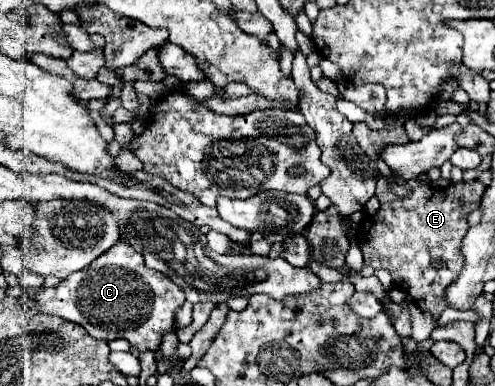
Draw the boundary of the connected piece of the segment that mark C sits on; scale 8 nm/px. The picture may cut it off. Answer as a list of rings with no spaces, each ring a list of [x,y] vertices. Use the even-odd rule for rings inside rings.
[[[122,241],[90,263],[90,267],[60,281],[54,289],[40,289],[36,295],[42,313],[78,323],[96,339],[126,339],[140,351],[158,351],[164,335],[174,329],[174,315],[184,301],[184,293],[176,283],[160,271],[148,269],[142,255]]]

